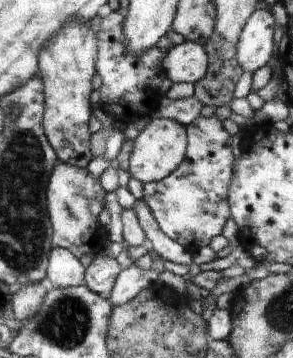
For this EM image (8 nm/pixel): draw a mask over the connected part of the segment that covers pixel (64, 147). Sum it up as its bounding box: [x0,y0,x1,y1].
[39,19,99,169]

